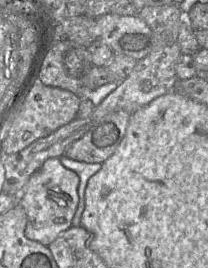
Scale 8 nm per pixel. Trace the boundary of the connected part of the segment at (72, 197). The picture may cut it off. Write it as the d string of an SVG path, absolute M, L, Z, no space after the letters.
M58 157L48 158L31 175L20 201L27 215L25 236L28 239L48 246L62 231L72 226L72 219L79 201L78 185L77 173L64 167Z

